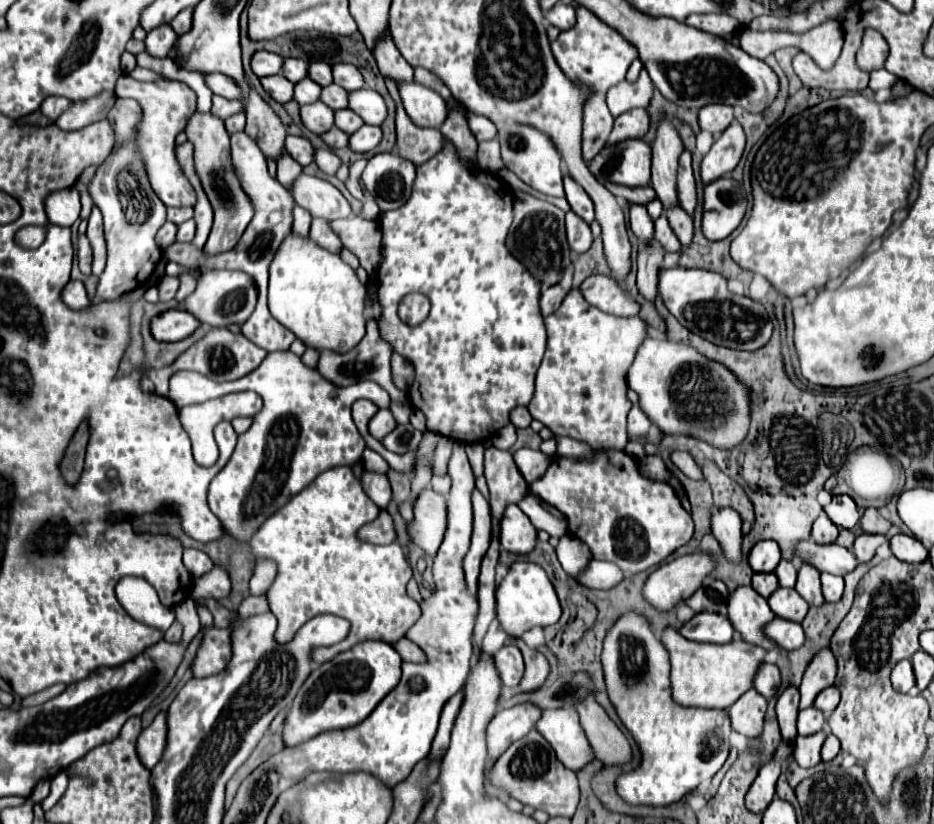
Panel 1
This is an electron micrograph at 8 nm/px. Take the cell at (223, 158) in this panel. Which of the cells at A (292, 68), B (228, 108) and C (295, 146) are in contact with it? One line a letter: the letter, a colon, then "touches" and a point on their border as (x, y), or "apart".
A: apart
B: touches (216, 116)
C: apart

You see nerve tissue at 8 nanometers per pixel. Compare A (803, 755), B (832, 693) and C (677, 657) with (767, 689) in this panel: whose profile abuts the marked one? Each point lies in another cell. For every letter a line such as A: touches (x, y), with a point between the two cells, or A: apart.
A: apart
B: apart
C: touches (756, 674)

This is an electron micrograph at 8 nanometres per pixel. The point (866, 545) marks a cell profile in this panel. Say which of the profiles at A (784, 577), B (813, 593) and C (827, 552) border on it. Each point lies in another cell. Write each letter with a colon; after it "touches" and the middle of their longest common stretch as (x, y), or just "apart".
A: apart
B: apart
C: touches (855, 555)

